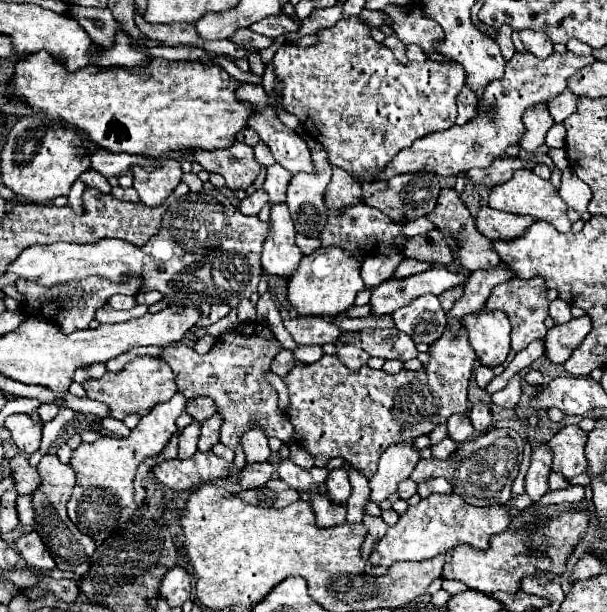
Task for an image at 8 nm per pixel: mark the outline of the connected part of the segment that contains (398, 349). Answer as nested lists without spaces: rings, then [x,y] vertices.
[[[374,329],[374,331],[360,331],[358,337],[362,341],[362,349],[366,353],[370,353],[372,357],[400,359],[400,361],[408,361],[408,359],[418,357],[412,337],[408,337],[402,331]]]

